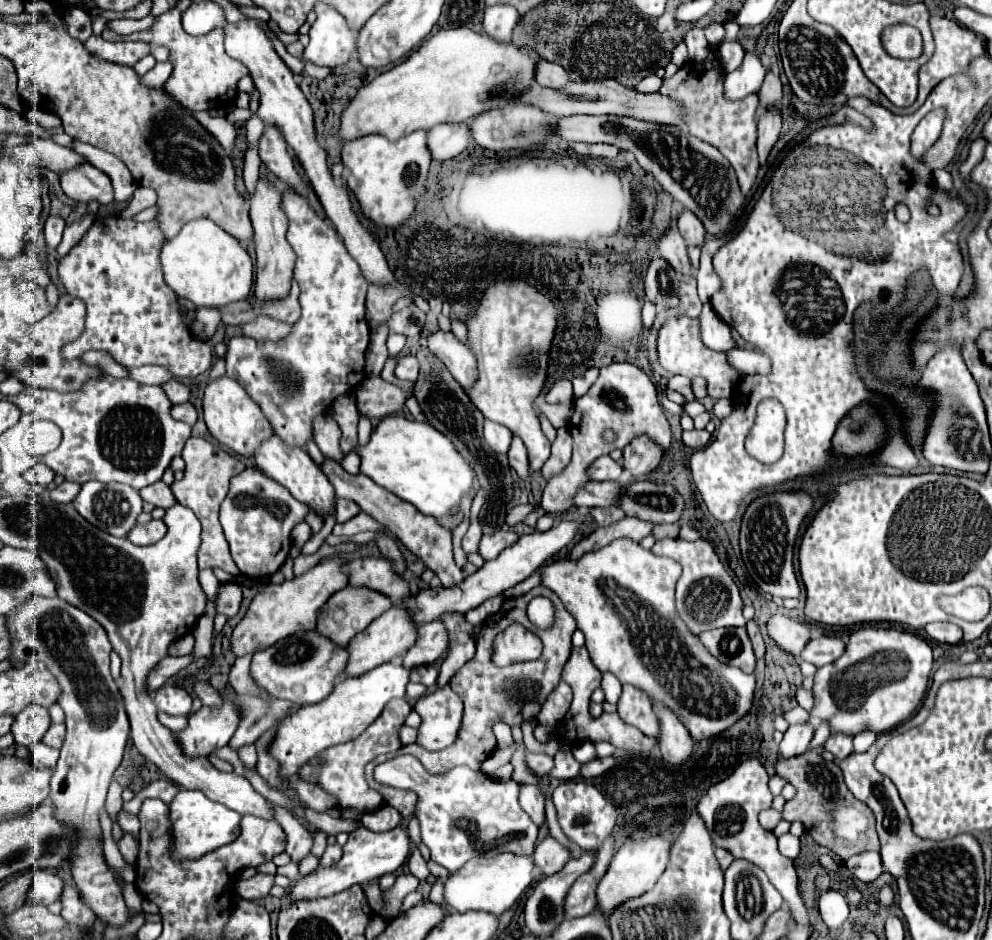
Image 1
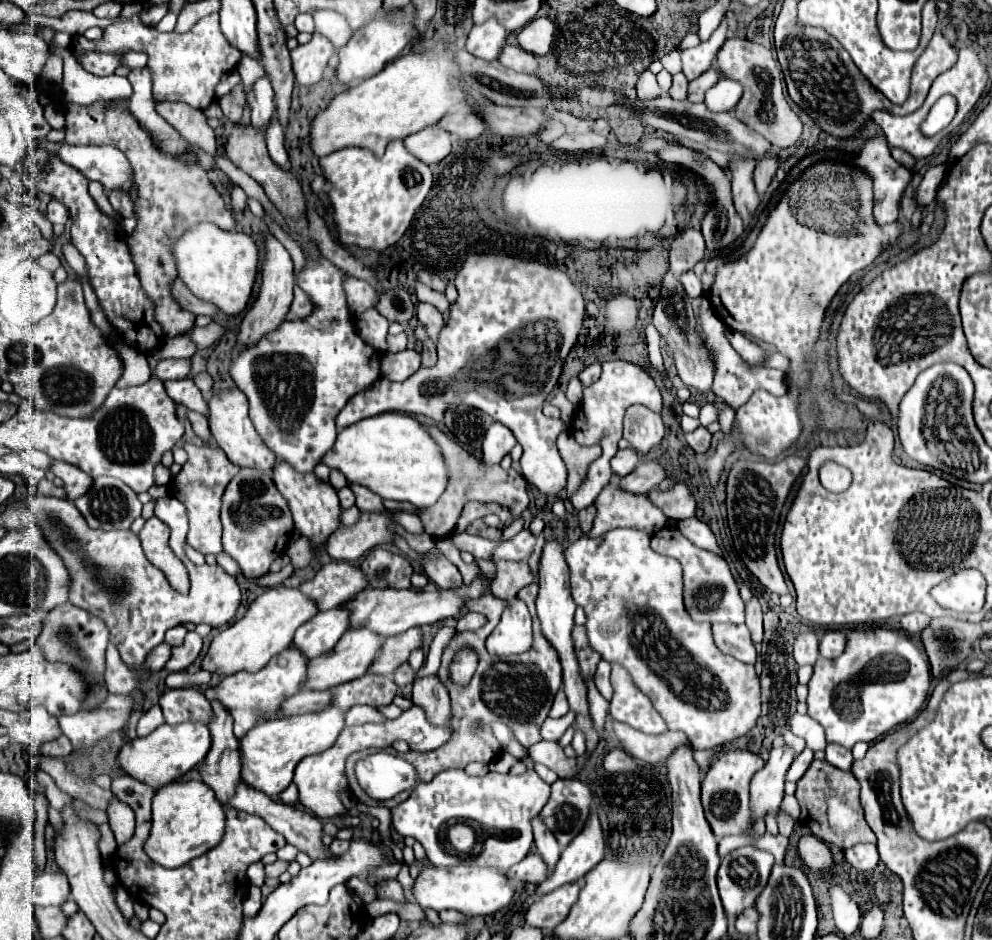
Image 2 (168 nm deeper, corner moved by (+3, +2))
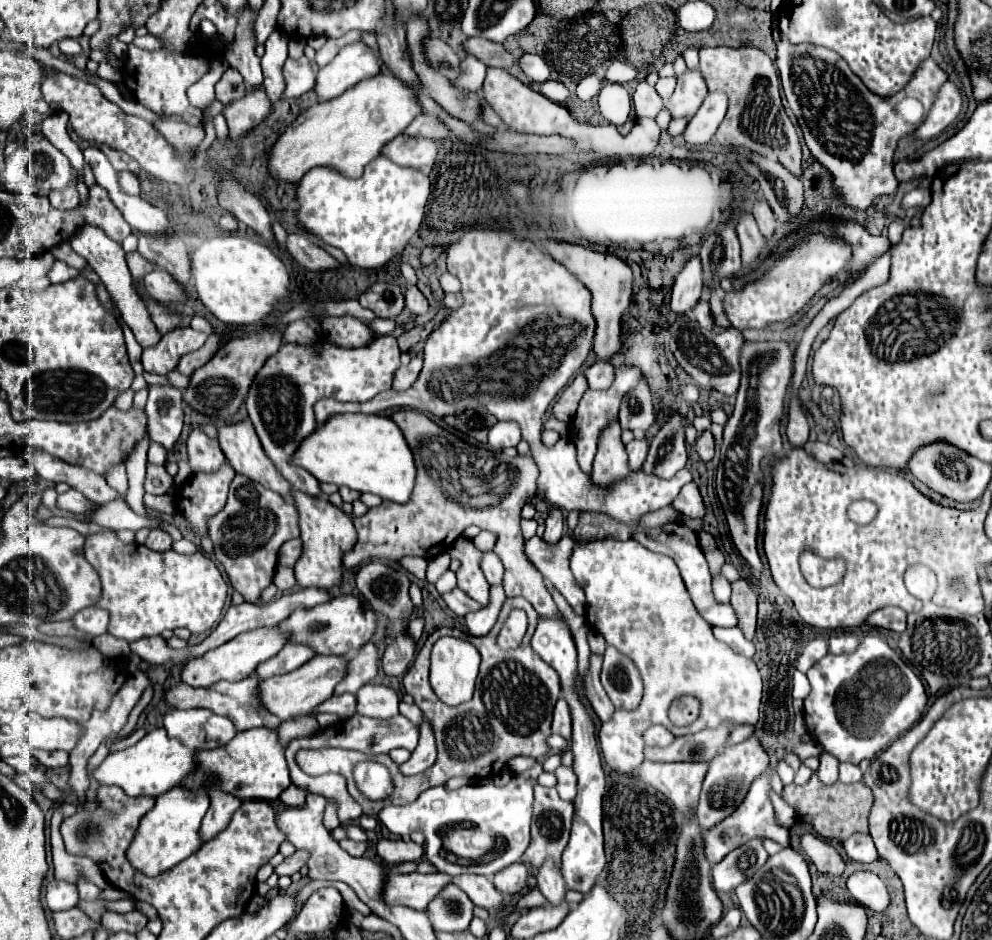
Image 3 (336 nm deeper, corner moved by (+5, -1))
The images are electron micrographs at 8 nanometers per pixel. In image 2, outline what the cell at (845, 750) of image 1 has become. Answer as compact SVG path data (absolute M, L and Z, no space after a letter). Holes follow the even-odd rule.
M828 744L826 746L826 760L832 766L840 768L840 770L850 770L852 762L854 762L852 752L848 748L844 748L844 746L838 746L838 744Z

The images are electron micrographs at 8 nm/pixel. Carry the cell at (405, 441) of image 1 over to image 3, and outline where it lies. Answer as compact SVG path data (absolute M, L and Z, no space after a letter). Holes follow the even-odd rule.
M338 415L330 417L326 425L320 425L294 453L294 465L304 467L322 483L334 483L338 487L350 487L360 493L374 493L386 501L406 503L416 483L416 465L412 449L408 447L402 431L390 417L382 415Z

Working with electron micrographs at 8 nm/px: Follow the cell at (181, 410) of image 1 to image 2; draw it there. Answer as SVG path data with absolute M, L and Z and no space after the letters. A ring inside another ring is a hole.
M190 410L190 412L186 414L186 418L190 420L192 430L194 430L194 434L196 434L200 440L204 440L204 442L210 442L210 440L212 440L212 434L210 434L210 428L208 428L208 420L206 420L202 414Z

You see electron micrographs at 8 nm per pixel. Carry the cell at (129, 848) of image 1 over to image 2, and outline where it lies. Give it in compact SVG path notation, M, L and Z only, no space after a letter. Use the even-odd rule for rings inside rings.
M112 798L108 802L108 808L106 808L106 814L108 814L108 824L116 836L116 842L118 844L124 844L126 840L132 838L134 834L134 814L132 814L132 808L124 802L120 802L118 798Z

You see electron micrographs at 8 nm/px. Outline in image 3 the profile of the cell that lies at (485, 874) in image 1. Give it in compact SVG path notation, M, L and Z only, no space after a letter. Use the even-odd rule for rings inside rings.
M390 871L386 877L386 901L390 905L406 905L418 911L426 911L428 903L438 897L438 893L452 883L452 877L446 873L408 873L400 875Z

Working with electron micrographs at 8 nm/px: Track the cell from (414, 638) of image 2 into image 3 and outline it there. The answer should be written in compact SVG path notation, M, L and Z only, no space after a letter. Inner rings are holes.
M376 643L364 645L358 655L350 661L350 673L346 675L346 681L342 681L342 685L338 685L336 693L356 693L362 685L370 683L380 669L380 661L382 661L382 651Z

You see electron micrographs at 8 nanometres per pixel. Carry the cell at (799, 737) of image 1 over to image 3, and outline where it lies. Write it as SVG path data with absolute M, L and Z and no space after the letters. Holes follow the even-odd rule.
M770 765L762 775L758 775L754 779L754 783L750 785L750 791L746 795L746 799L742 801L742 805L722 821L722 825L716 825L716 829L708 829L704 831L704 841L706 841L706 855L708 855L708 861L712 863L718 863L722 861L730 851L734 851L736 847L744 845L746 841L754 839L754 837L764 837L764 839L774 839L776 843L780 843L782 847L790 845L790 839L788 839L788 831L786 829L780 829L776 823L774 823L774 807L772 807L772 801L770 801L770 791L772 791L772 783L770 783L770 777L776 773L776 765Z

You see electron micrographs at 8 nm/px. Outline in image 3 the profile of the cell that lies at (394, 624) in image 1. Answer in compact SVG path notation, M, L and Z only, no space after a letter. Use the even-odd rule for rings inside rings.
M316 655L306 665L302 665L292 673L274 675L262 681L264 707L284 721L296 715L312 713L314 705L320 705L322 701L326 701L326 697L334 695L334 689L346 677L346 671L348 671L348 659L344 655Z

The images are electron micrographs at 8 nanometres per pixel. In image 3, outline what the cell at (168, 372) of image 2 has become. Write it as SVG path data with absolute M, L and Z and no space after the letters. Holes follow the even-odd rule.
M210 335L208 341L206 341L206 345L204 345L200 351L188 353L188 355L184 355L184 357L180 359L176 371L182 373L182 375L188 375L188 377L190 377L198 367L202 367L202 365L216 353L216 349L218 349L218 341L220 341L220 339L218 339L216 335Z

